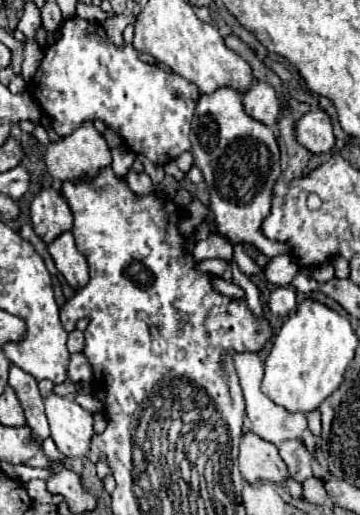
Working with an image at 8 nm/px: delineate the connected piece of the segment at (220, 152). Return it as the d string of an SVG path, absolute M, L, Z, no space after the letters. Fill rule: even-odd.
M221 87L211 95L201 95L191 125L191 153L209 185L209 211L213 215L215 231L225 235L231 245L249 243L267 257L277 257L289 253L289 249L263 237L261 223L271 211L273 185L281 175L279 147L273 129L251 119L243 111L241 101L243 97L229 87Z

